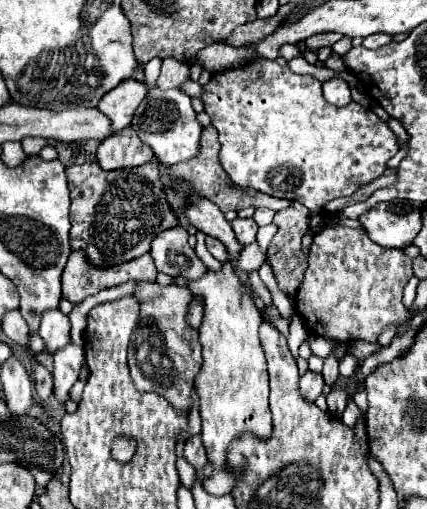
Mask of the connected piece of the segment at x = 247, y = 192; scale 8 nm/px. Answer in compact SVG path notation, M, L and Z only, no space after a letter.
M208 126L202 130L202 138L200 138L200 154L188 162L180 162L176 166L168 166L162 170L162 182L168 190L168 200L170 200L170 206L174 212L180 214L180 210L184 210L184 200L178 198L178 194L172 190L170 186L170 178L184 178L188 180L194 190L198 190L204 198L212 200L222 212L228 212L228 210L242 210L242 208L248 208L248 206L264 206L264 208L270 208L274 212L286 208L286 204L290 204L288 200L280 200L274 196L268 196L268 194L260 194L256 190L250 190L250 188L240 188L236 184L232 184L232 180L228 180L228 174L224 174L224 168L220 168L220 158L218 158L218 152L220 152L220 142L218 142L218 132L214 126Z

